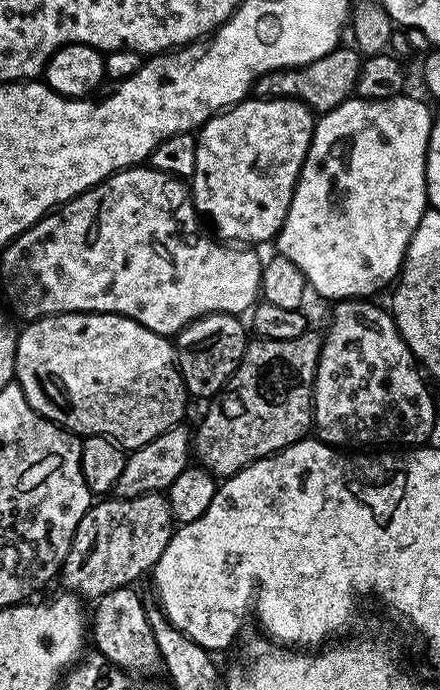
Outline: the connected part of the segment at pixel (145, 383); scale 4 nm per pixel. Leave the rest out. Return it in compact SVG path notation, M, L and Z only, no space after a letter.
M62 312L59 316L42 316L39 320L34 320L23 325L22 331L16 338L16 371L14 373L15 383L22 386L22 394L26 394L26 402L40 416L47 420L53 420L61 428L67 428L70 432L75 432L77 436L109 436L115 440L121 448L125 450L135 450L146 446L158 434L170 430L175 424L181 423L185 419L184 407L190 403L188 392L184 388L184 379L180 373L180 367L176 365L176 349L173 341L166 336L160 336L154 330L142 326L125 316L116 316L112 312Z

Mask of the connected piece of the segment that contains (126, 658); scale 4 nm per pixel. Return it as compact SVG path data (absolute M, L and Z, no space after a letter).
M132 586L110 590L95 601L96 609L90 612L90 636L96 639L95 651L129 674L161 667L158 642L154 642L154 630L150 630L148 621L149 609L144 608L136 590Z

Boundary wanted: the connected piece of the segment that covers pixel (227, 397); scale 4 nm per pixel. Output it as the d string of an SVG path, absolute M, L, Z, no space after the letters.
M319 335L289 340L253 339L224 391L211 401L204 421L194 432L199 467L217 478L238 474L248 464L275 456L309 435L313 427L312 387L320 357Z

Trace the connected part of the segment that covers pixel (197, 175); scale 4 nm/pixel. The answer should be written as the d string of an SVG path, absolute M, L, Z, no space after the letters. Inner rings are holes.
M249 98L240 101L239 104L233 104L231 108L226 108L213 114L212 117L198 129L198 135L196 136L198 155L194 161L194 174L190 177L192 205L194 205L197 213L199 213L205 221L208 219L209 222L212 223L213 230L211 229L211 231L215 233L221 241L231 242L236 246L260 246L256 244L264 244L267 240L268 243L275 241L276 237L280 235L280 228L284 224L286 214L290 210L290 202L296 189L296 179L300 177L300 171L302 170L304 159L308 153L308 147L312 141L313 127L314 113L303 100L293 100L291 98L286 100Z

